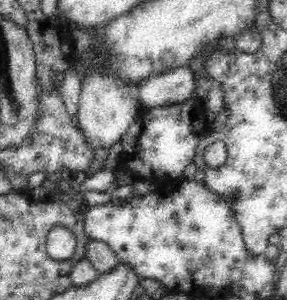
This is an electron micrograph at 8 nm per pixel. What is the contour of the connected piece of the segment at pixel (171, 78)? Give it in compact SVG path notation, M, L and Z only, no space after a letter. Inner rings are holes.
M178 67L162 74L150 74L148 78L140 80L137 83L137 96L142 109L153 107L166 107L168 105L178 105L184 103L196 96L194 88L197 81L203 81L202 78L194 76L190 69Z

